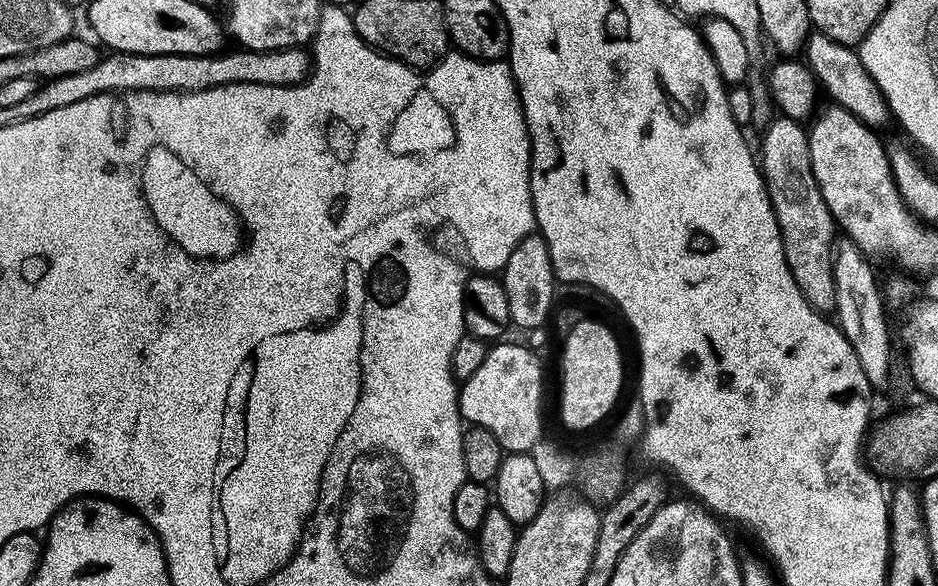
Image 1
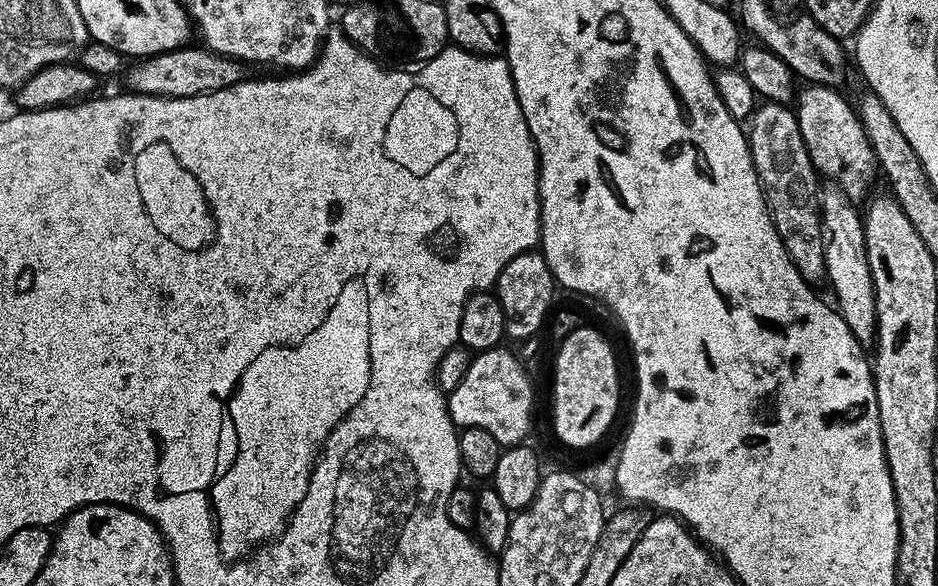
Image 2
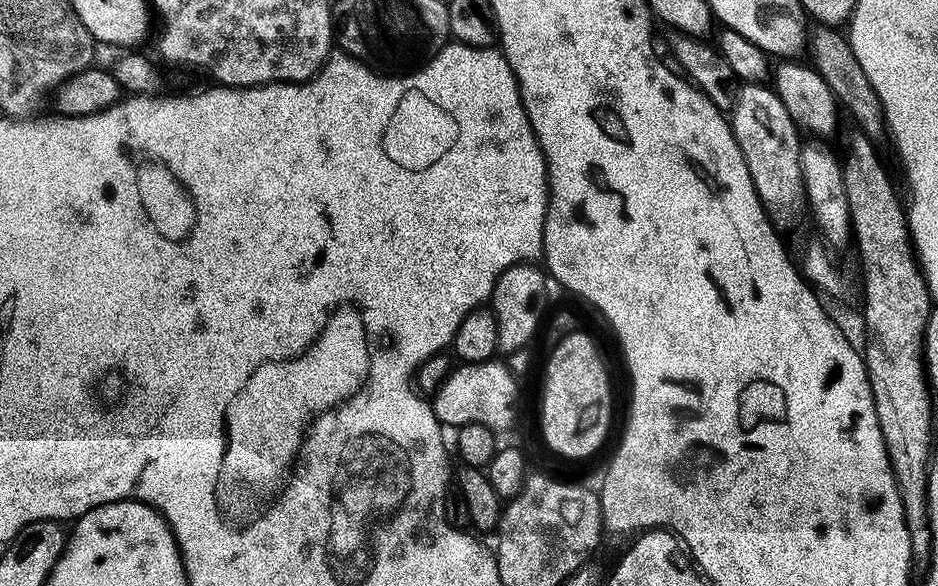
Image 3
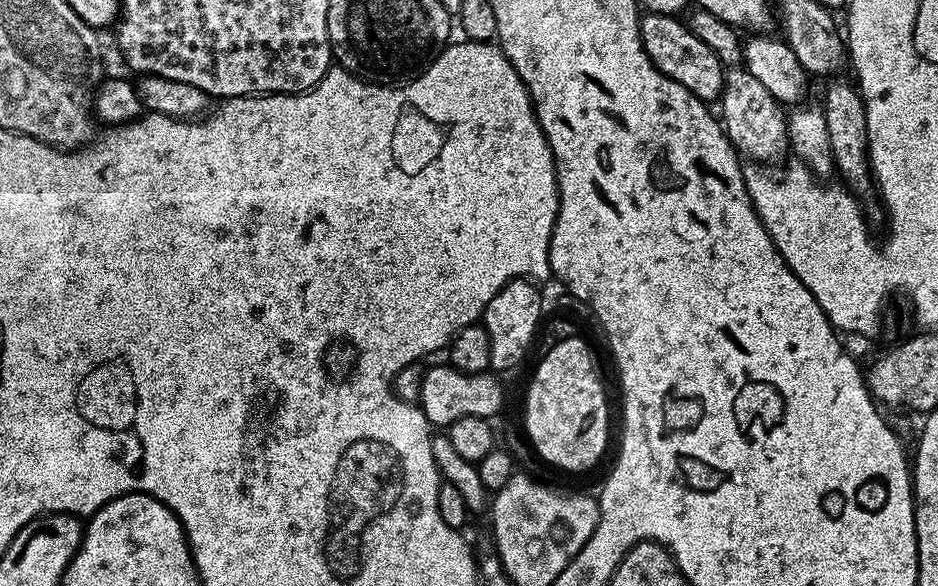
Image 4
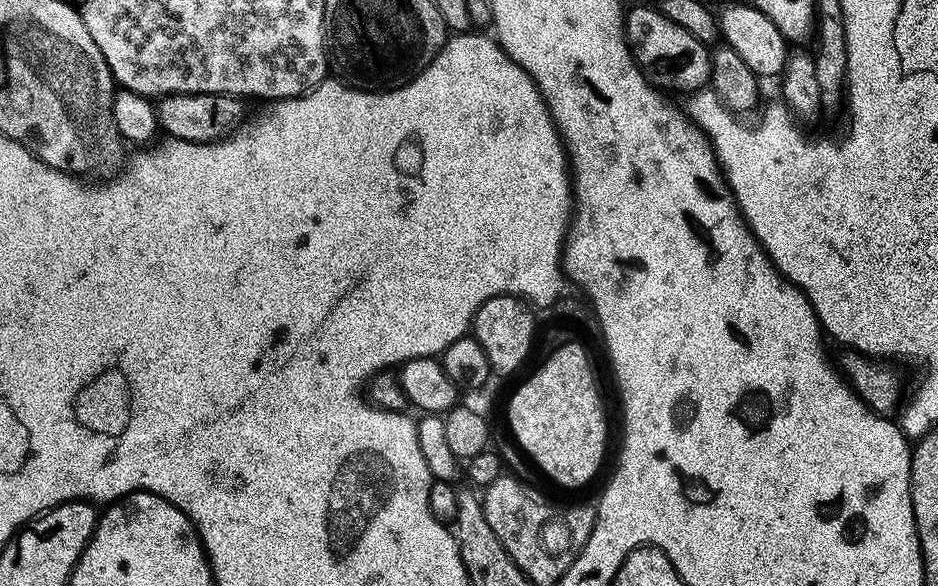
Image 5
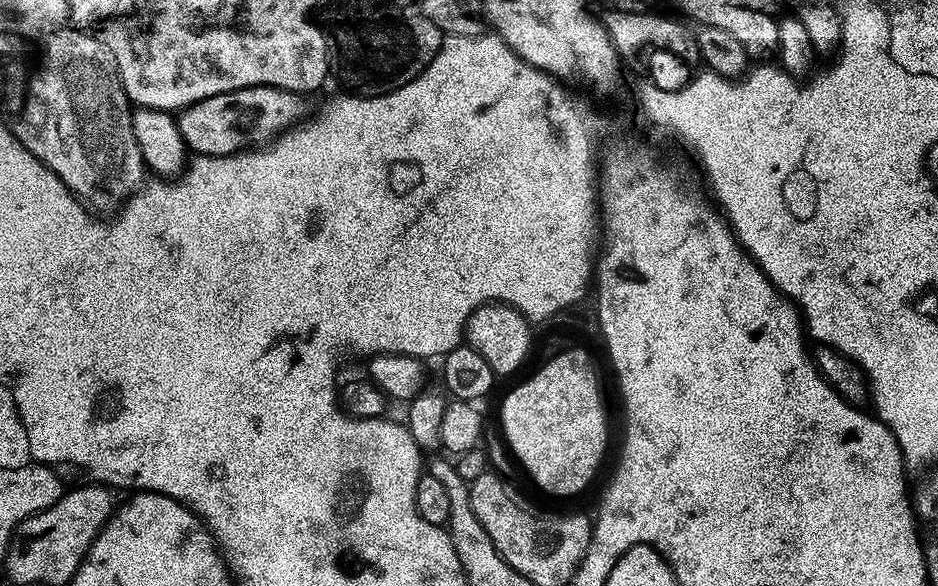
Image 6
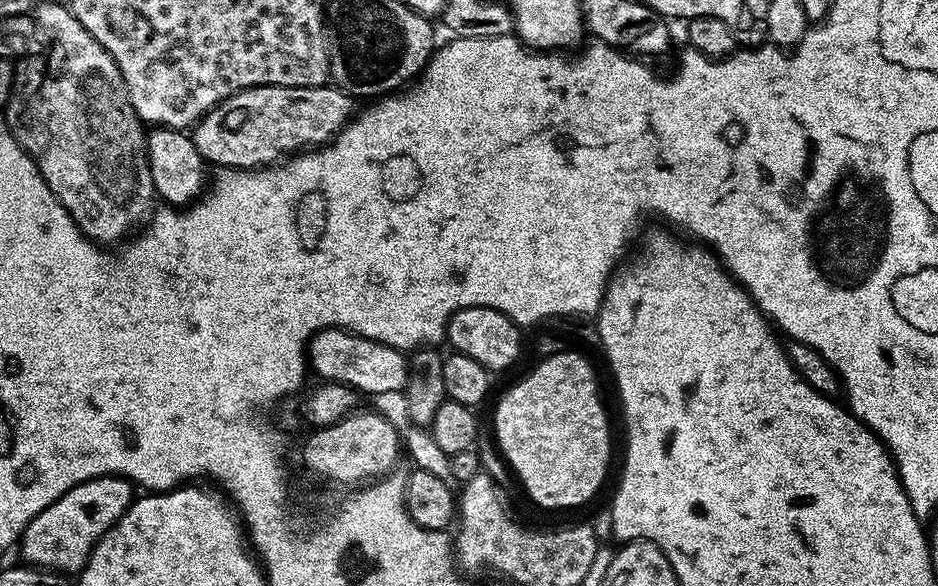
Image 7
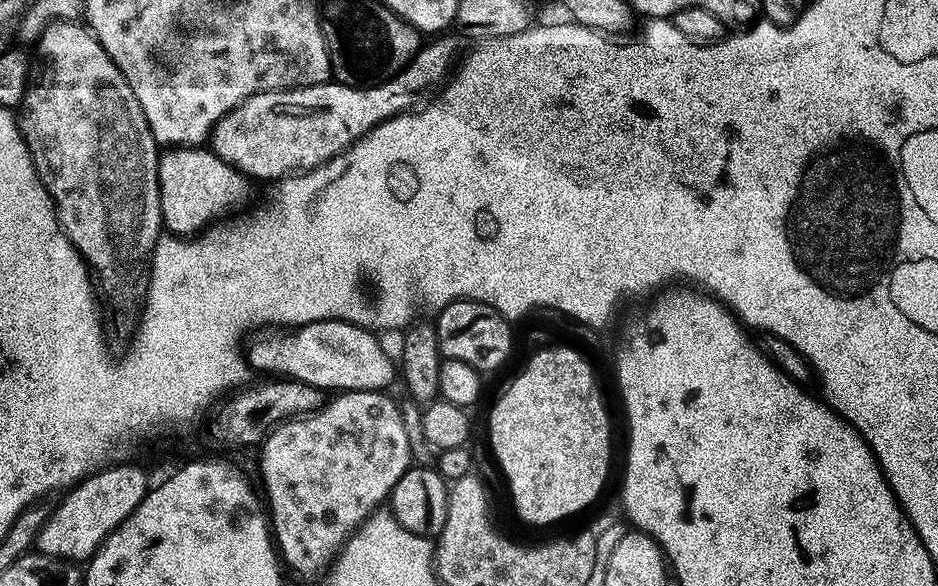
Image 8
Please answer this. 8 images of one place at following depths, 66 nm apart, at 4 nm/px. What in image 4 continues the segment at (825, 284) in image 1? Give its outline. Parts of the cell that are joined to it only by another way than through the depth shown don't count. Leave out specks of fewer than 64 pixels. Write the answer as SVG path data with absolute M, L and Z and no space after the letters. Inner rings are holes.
M732 66L724 73L724 91L718 101L720 107L719 115L722 117L724 131L728 133L728 138L732 142L732 147L737 153L749 156L749 161L759 162L768 166L771 160L785 159L785 154L789 151L788 142L788 122L785 109L779 100L774 99L770 90L754 78L747 68L743 66Z

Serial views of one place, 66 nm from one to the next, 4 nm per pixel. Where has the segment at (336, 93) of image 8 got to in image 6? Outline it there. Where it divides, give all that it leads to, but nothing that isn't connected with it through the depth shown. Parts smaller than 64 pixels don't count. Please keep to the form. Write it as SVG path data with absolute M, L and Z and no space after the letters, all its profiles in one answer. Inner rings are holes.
M239 88L226 94L214 94L202 102L180 109L175 121L185 149L195 155L234 156L275 140L281 132L295 125L309 111L303 98L299 91L287 88Z

